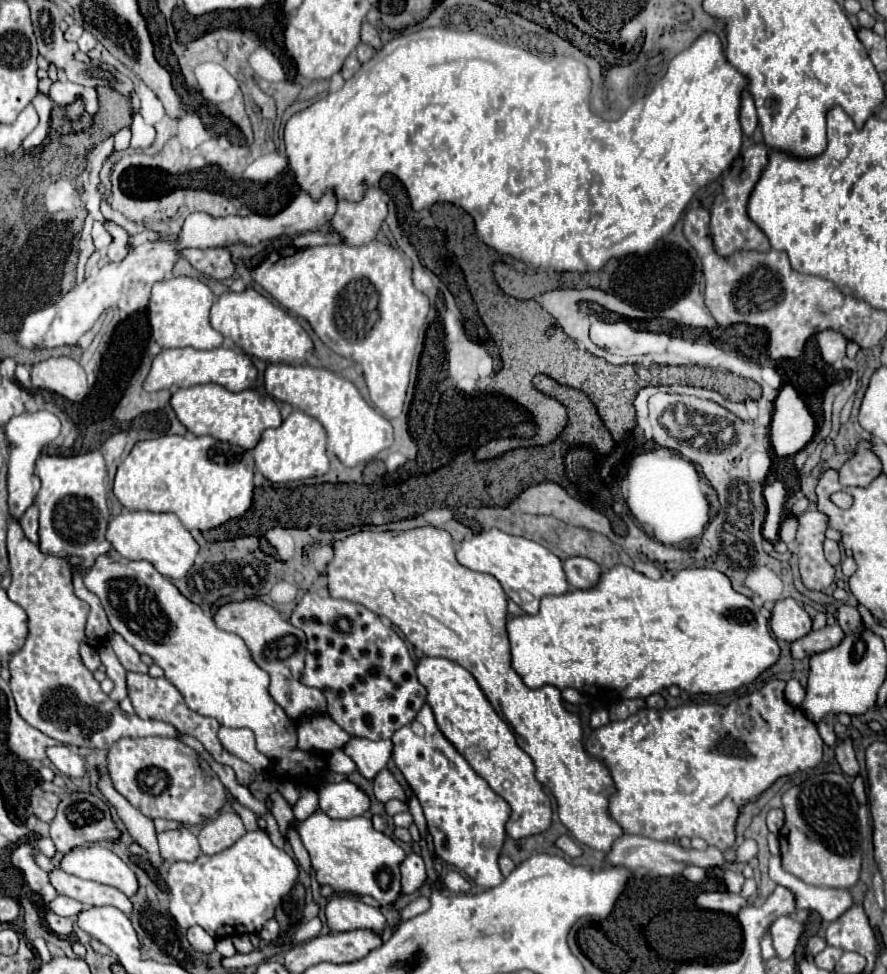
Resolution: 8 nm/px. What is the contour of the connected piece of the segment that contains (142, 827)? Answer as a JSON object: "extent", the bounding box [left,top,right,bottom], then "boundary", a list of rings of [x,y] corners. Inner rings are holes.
{"extent":[98,773,162,867],"boundary":[[[104,773],[104,775],[100,777],[98,787],[100,787],[102,795],[106,797],[106,801],[110,801],[110,803],[116,807],[120,819],[124,821],[124,825],[126,825],[128,833],[134,837],[134,841],[138,841],[138,843],[148,851],[148,857],[150,857],[152,865],[154,865],[154,867],[160,867],[160,865],[162,865],[162,859],[160,859],[160,855],[158,855],[158,843],[156,843],[156,833],[154,833],[154,823],[152,823],[152,819],[148,819],[148,817],[144,817],[142,813],[138,813],[138,809],[134,809],[134,807],[114,789],[114,785],[112,785],[112,781],[110,781],[110,777],[108,777],[108,773]]]}

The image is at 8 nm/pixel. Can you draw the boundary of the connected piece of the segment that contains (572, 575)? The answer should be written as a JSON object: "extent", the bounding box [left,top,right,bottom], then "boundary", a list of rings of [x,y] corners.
{"extent":[564,557,602,589],"boundary":[[[570,557],[564,561],[564,571],[574,589],[592,589],[602,575],[598,563],[586,557]]]}

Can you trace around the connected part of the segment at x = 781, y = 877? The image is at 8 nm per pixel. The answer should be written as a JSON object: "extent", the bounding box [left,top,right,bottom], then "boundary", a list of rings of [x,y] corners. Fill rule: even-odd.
{"extent":[768,855,854,921],"boundary":[[[780,855],[770,857],[768,875],[776,885],[782,885],[794,893],[796,911],[816,911],[824,921],[836,921],[850,905],[854,905],[852,893],[846,889],[826,889],[826,887],[812,887],[798,877],[786,873],[780,865]]]}

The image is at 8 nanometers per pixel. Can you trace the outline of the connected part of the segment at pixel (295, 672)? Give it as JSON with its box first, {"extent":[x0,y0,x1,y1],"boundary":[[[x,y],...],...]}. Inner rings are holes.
{"extent":[214,599,326,719],"boundary":[[[246,599],[240,603],[228,603],[218,609],[214,615],[214,623],[230,633],[236,633],[244,639],[248,649],[252,651],[254,661],[270,673],[270,695],[274,701],[288,713],[292,719],[300,719],[302,715],[312,713],[324,713],[326,711],[326,697],[320,689],[306,687],[300,677],[304,669],[304,657],[306,657],[306,635],[302,629],[294,627],[290,621],[284,621],[276,609],[266,605],[260,599]]]}

